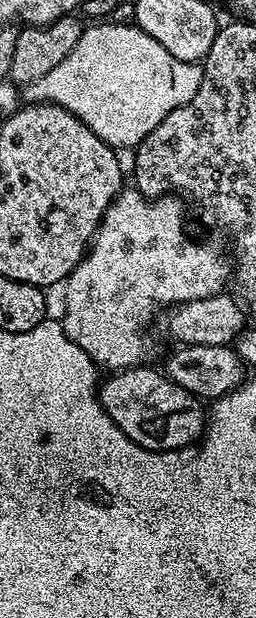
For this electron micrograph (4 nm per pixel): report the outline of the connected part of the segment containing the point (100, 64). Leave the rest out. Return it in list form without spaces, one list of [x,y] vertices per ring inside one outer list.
[[[96,22],[85,27],[78,46],[42,78],[27,85],[28,100],[57,104],[74,114],[98,138],[117,150],[135,149],[178,106],[190,102],[204,77],[203,67],[179,60],[150,34],[130,25]]]

